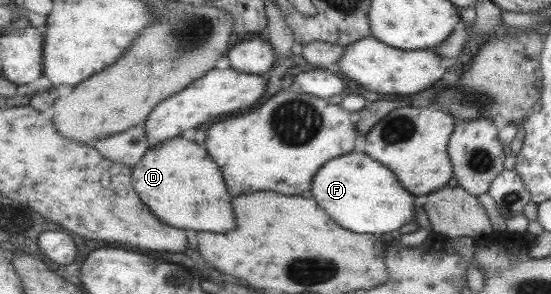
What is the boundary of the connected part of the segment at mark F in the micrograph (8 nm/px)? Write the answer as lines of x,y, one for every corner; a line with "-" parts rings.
353,151
340,157
333,157
323,163
320,170
312,177
309,191
312,193
312,198
316,200
316,204
330,216
332,221
336,221
336,225
352,233
390,234
391,231
398,230
401,225
414,219
412,217
414,201
421,201
408,193
386,167
378,165
371,157
366,157
364,152

